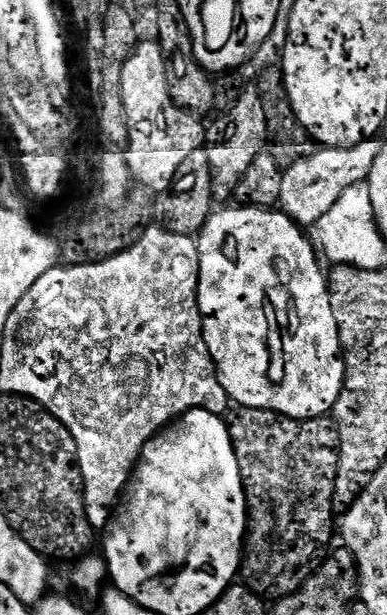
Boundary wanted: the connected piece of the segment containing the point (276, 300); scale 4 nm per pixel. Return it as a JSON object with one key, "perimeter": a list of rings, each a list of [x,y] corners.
{"perimeter":[[[244,206],[214,210],[207,225],[196,236],[199,253],[197,304],[217,376],[238,408],[265,409],[291,419],[328,416],[345,388],[345,361],[335,313],[331,309],[329,281],[326,272],[321,272],[318,248],[311,239],[309,244],[305,236],[308,234],[284,211]]]}

